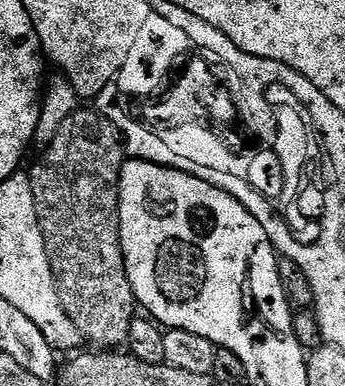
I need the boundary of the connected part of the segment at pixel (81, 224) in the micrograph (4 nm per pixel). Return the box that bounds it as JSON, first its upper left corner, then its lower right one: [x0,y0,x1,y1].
[30,109,138,348]

